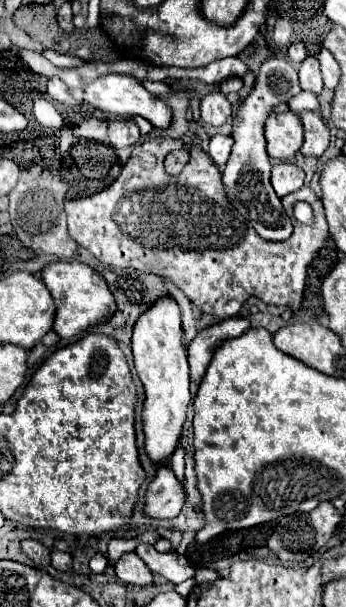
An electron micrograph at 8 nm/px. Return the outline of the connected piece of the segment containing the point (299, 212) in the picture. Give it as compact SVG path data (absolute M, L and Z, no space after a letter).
M297 202L294 206L294 215L296 219L304 224L313 222L313 210L305 202Z

